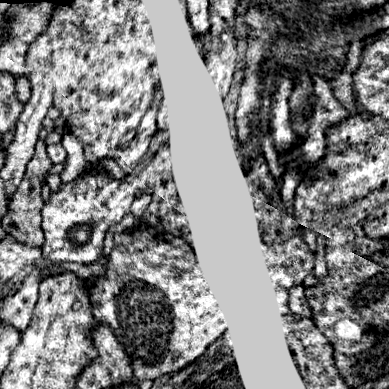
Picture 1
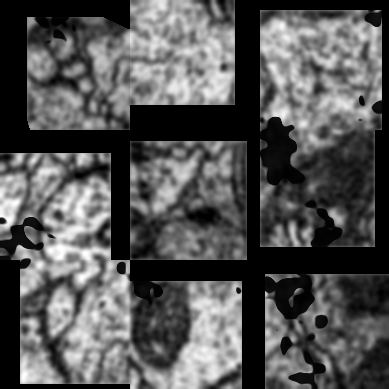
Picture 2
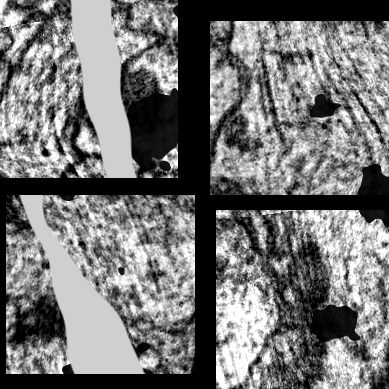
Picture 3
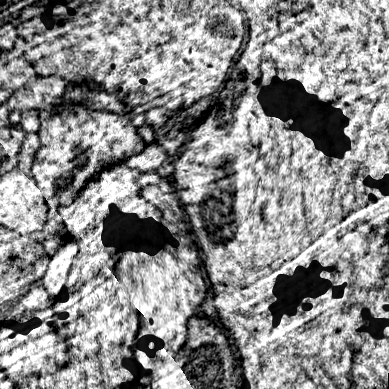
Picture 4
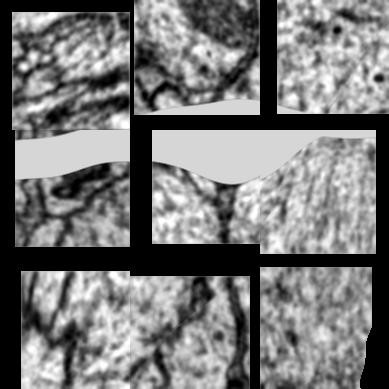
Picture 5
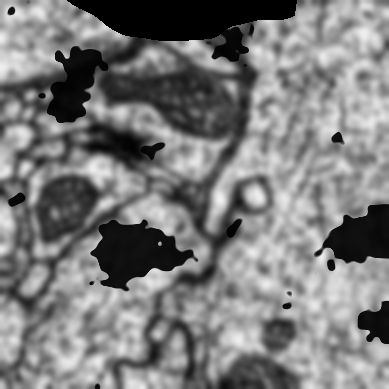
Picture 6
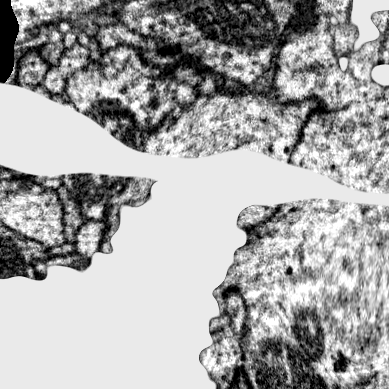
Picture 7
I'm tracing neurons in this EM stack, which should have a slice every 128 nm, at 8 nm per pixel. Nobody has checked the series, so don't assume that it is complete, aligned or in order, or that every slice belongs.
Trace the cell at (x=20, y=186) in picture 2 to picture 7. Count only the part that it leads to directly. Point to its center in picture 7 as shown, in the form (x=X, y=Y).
(x=29, y=210)

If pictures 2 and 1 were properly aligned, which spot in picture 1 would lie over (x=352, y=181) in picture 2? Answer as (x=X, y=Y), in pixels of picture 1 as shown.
(x=348, y=180)

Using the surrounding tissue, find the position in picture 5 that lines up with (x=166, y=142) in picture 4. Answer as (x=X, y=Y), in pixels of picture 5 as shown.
(x=215, y=188)

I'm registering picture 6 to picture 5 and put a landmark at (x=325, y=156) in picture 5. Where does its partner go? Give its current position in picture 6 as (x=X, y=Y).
(x=314, y=208)

